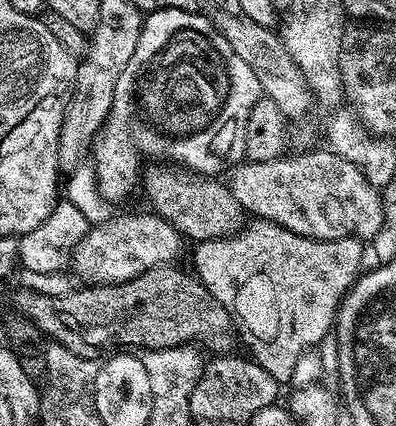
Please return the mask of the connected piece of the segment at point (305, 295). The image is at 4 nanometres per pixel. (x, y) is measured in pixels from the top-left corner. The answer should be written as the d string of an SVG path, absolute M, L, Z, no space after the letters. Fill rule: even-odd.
M254 218L240 229L219 239L203 239L193 251L193 267L202 285L209 290L211 297L227 309L233 316L236 326L249 336L243 343L249 346L248 354L280 385L288 384L295 365L306 352L314 350L324 335L334 330L337 309L345 298L345 292L356 284L362 274L361 258L365 251L362 240L356 237L347 239L308 239L291 233L283 225L269 219Z

